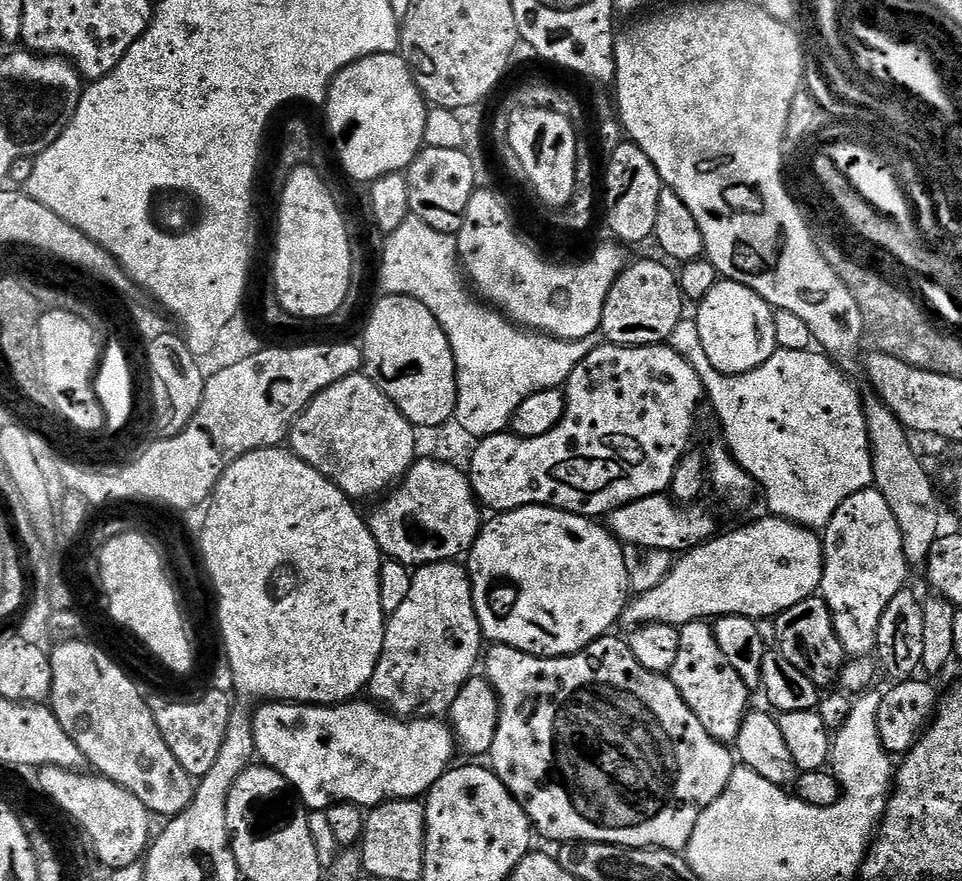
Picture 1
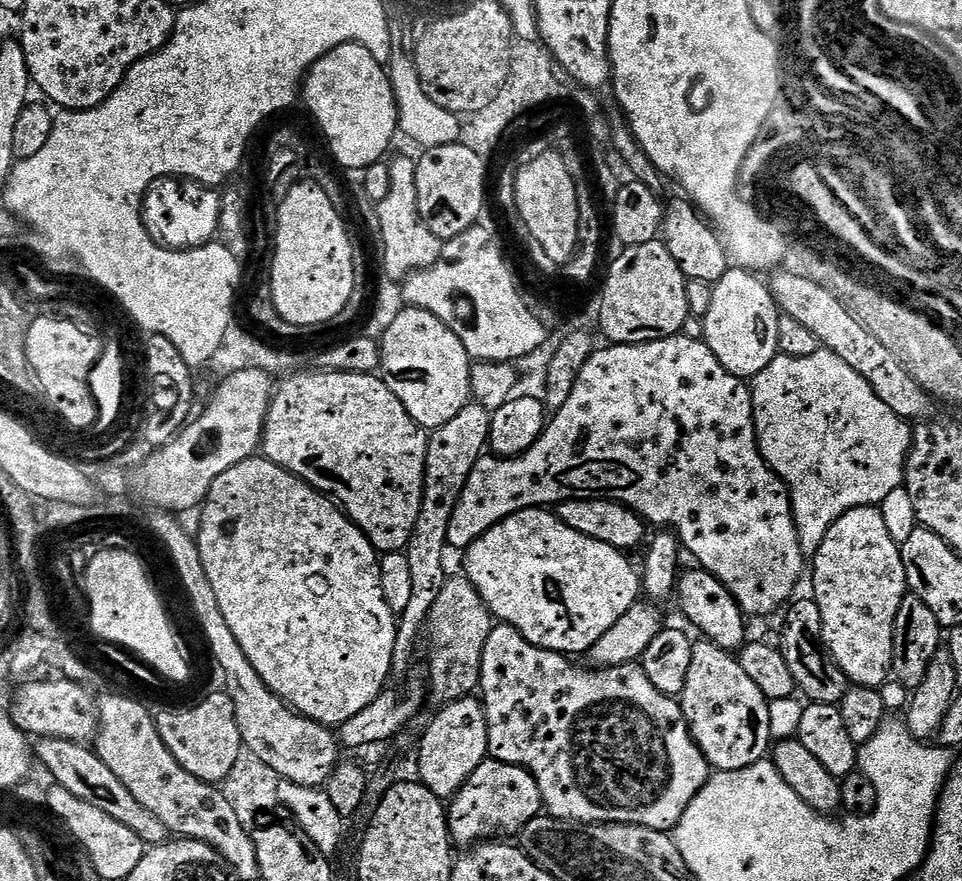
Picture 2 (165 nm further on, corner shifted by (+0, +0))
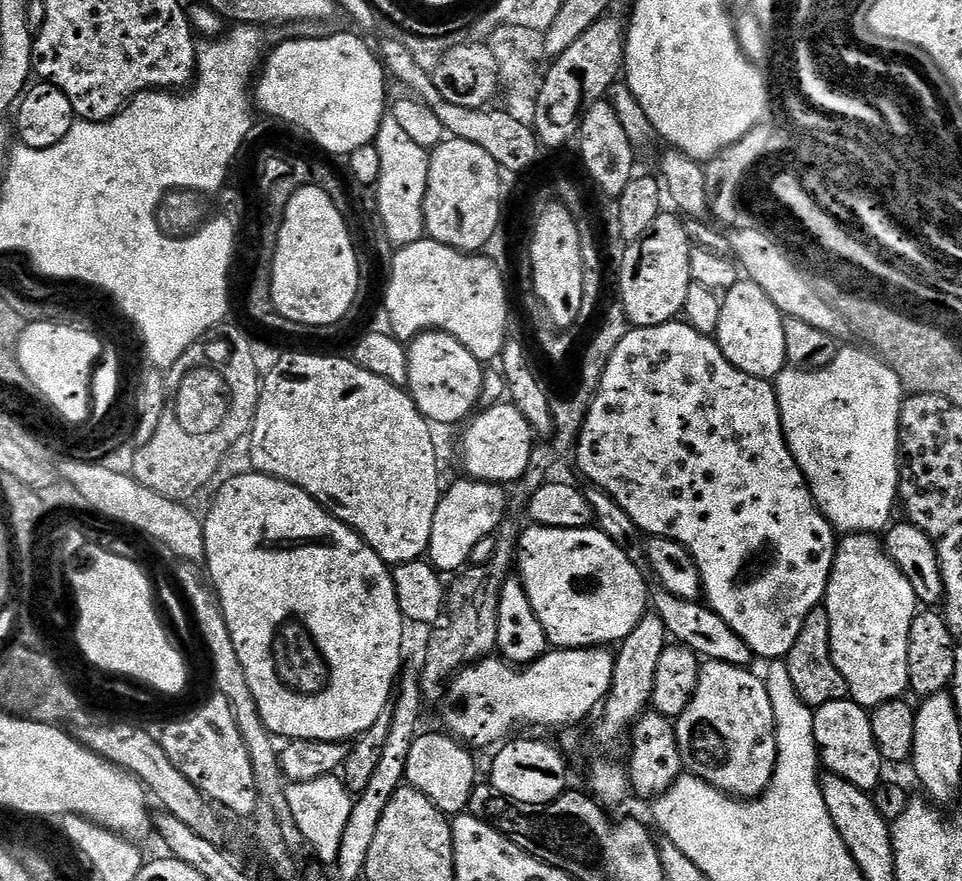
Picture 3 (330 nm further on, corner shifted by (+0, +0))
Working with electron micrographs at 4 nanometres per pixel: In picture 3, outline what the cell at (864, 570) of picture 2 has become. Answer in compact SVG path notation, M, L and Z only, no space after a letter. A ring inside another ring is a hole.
M857 532L845 535L837 543L836 557L824 591L822 607L830 618L832 661L834 666L838 666L846 682L850 699L869 710L891 700L901 699L909 691L908 643L910 626L918 611L918 601L914 594L914 586L910 586L906 574L898 570L896 563L885 552L883 543L875 535Z

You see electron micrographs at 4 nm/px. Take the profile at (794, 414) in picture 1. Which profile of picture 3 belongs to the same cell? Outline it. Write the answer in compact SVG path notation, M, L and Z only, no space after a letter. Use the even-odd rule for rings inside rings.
M867 347L844 348L837 351L836 357L826 365L813 372L803 372L800 368L791 366L785 367L783 372L774 377L774 387L776 390L776 401L780 411L780 421L784 431L784 441L788 444L788 449L792 452L792 457L798 462L802 474L808 483L808 489L812 491L812 497L816 499L816 506L820 513L832 523L833 529L840 534L855 534L857 532L867 532L869 534L880 534L893 523L892 511L897 511L898 497L900 494L900 408L905 402L906 393L898 374L881 360L875 352Z

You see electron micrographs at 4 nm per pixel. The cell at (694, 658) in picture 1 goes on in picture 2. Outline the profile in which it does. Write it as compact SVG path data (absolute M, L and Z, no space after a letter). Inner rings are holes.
M707 638L697 639L692 649L694 654L690 658L690 674L686 674L686 686L678 698L681 708L684 709L688 729L692 731L692 741L699 746L709 765L716 772L742 770L754 762L765 759L773 743L772 712L768 709L770 701L754 680L742 670L739 659L733 653L722 650Z

